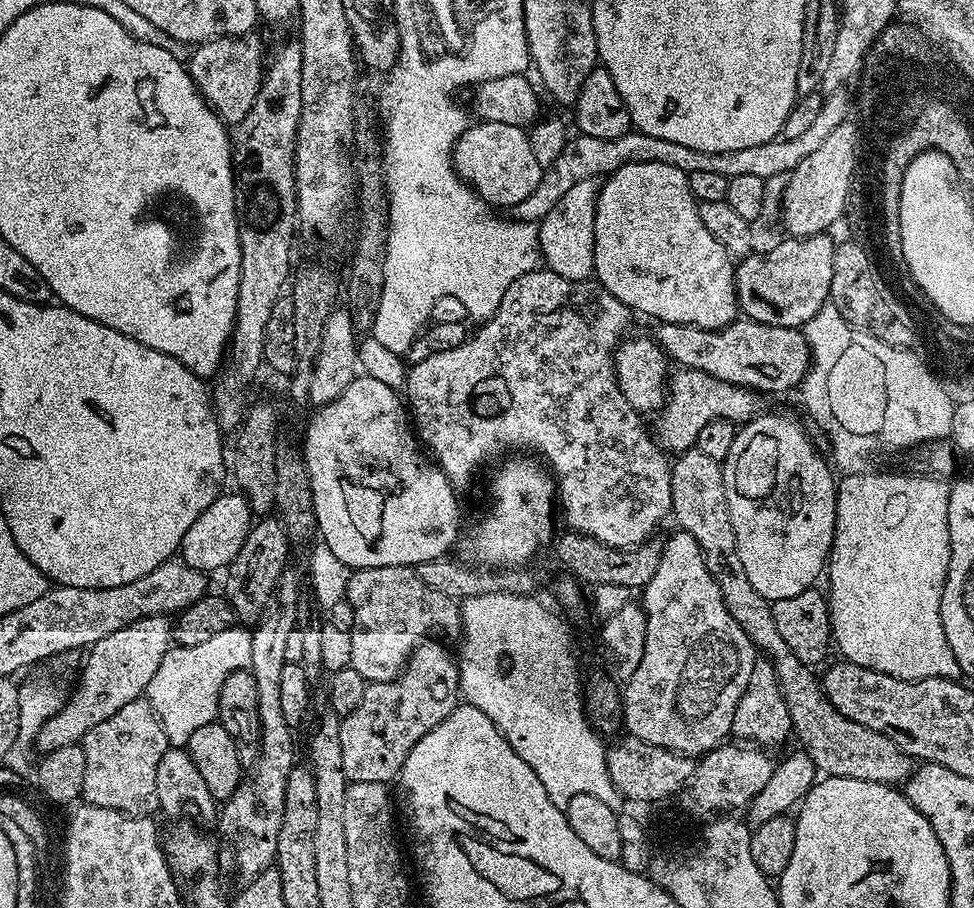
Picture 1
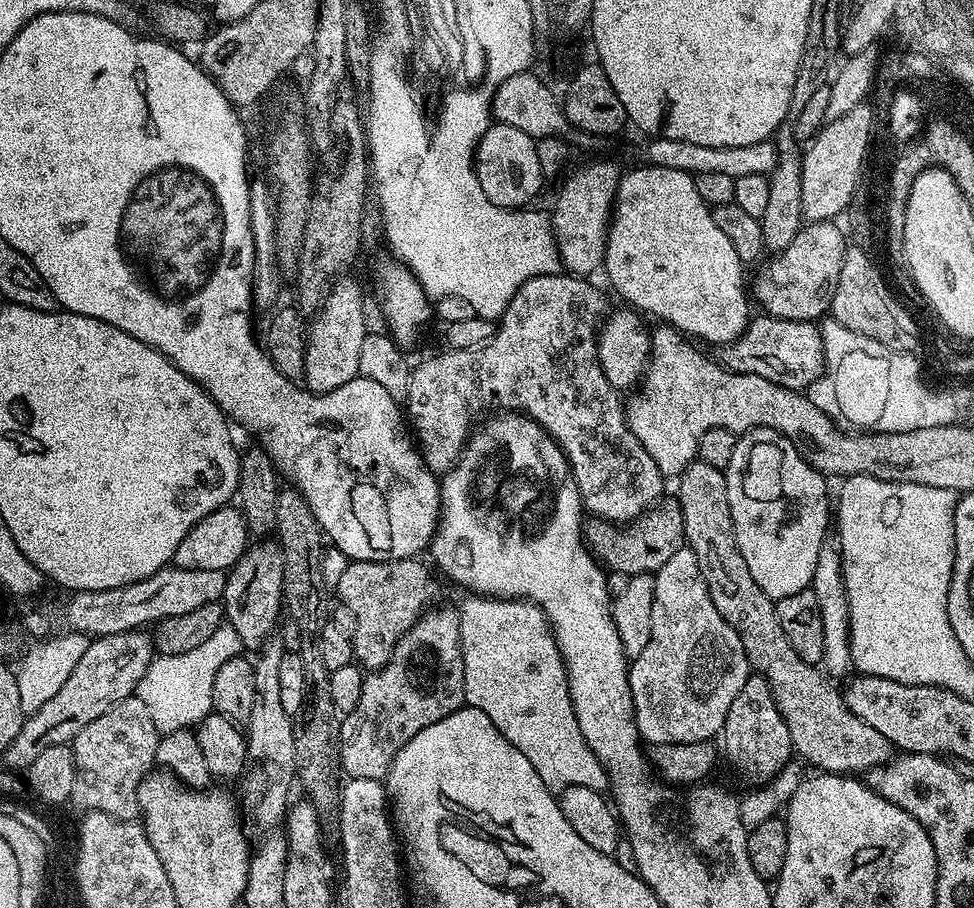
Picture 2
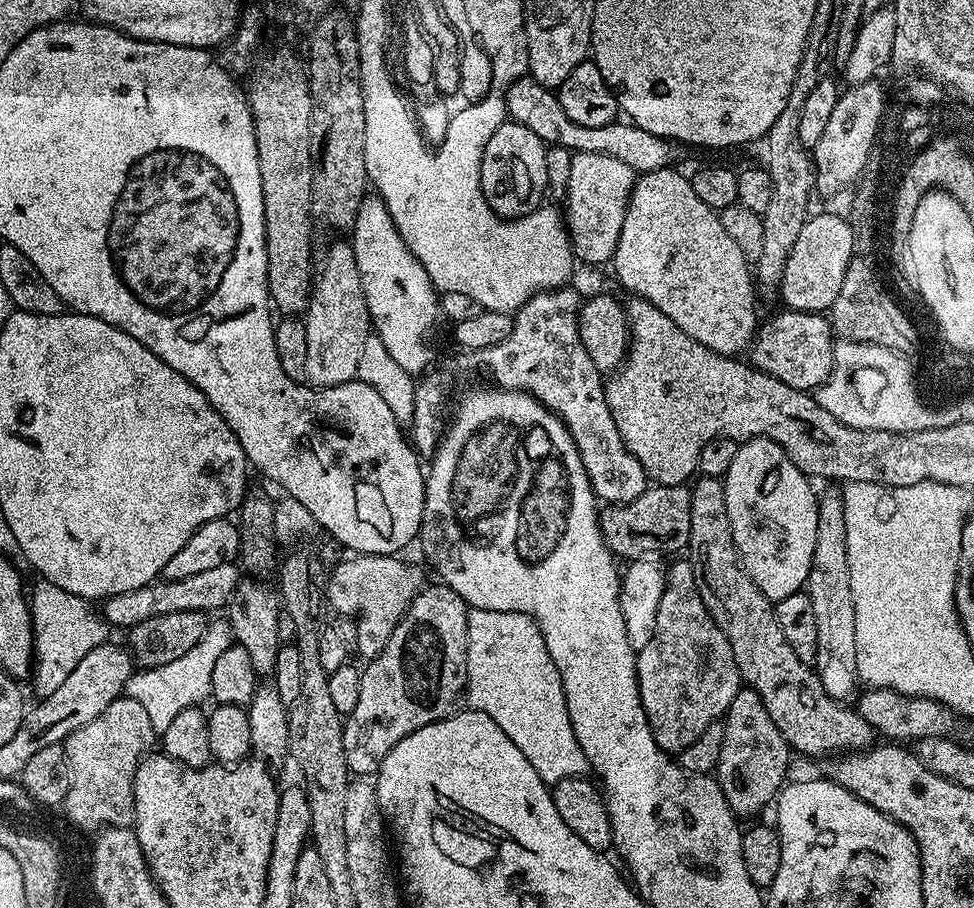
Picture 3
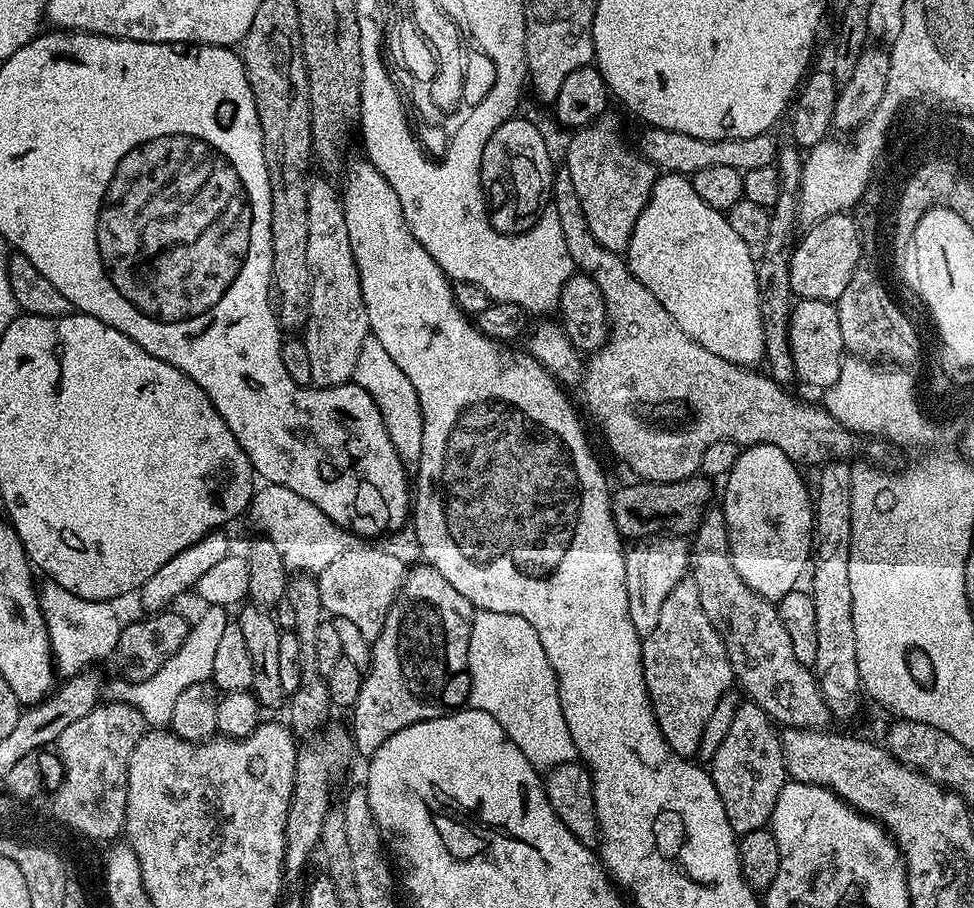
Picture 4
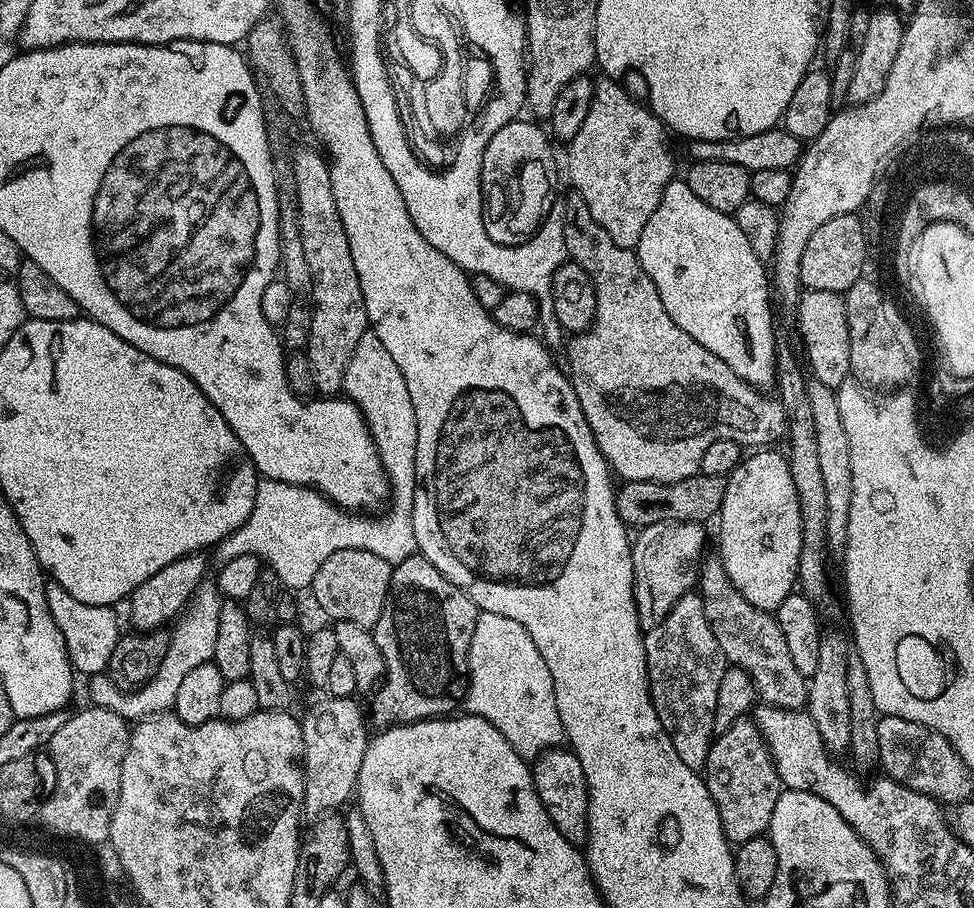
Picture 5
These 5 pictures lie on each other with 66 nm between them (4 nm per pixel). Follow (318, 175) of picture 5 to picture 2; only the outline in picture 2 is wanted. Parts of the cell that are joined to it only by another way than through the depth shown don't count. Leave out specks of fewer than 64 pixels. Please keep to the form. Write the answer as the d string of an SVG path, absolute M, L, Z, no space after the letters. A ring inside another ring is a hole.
M340 278L333 283L326 302L311 321L302 377L303 387L309 392L319 394L338 390L338 386L346 386L346 382L360 375L358 354L362 354L362 342L369 335L370 328L364 321L364 296L360 293L359 286L348 279Z

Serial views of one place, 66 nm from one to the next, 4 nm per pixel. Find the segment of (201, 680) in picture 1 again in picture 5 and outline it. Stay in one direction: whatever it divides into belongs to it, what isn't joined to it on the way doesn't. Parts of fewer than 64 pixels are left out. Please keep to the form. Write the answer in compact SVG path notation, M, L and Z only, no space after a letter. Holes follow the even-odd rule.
M215 583L201 584L187 605L186 611L175 621L168 637L166 658L162 658L162 666L158 666L154 678L150 678L141 688L135 689L131 694L117 694L114 691L112 677L107 671L91 673L87 677L88 696L92 699L89 700L91 707L109 708L114 710L114 714L118 714L129 722L139 722L150 716L157 716L159 712L169 711L176 703L178 689L182 686L186 674L190 674L194 666L202 666L212 659L214 641L218 639L217 607L218 589ZM115 694L120 696L115 696Z

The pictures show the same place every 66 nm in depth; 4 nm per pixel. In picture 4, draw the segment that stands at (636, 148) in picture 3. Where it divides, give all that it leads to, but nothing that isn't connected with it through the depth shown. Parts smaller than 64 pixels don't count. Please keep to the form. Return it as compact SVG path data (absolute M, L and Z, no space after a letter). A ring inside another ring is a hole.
M651 126L637 138L635 147L640 155L645 156L657 170L664 174L691 177L698 170L706 170L710 166L730 166L739 172L749 172L759 168L771 168L776 163L778 141L772 134L763 132L754 138L722 138L707 140L706 138L690 138L690 134L678 134L678 130L662 130Z

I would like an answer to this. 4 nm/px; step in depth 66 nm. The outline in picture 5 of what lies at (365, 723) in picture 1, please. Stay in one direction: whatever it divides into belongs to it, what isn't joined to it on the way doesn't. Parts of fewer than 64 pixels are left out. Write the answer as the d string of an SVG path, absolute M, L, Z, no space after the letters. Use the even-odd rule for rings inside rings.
M417 554L395 565L382 614L371 629L384 659L384 678L371 697L371 719L376 719L380 726L391 726L397 722L444 718L455 713L468 692L468 651L477 615L473 600L458 590L458 586L454 586L454 582L443 576L425 556Z

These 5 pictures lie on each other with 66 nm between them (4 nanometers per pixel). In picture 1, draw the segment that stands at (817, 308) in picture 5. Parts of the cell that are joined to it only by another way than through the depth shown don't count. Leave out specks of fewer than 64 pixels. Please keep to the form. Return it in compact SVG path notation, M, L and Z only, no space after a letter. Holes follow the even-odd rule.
M737 318L724 328L699 328L693 324L660 324L654 332L661 348L677 365L702 370L722 382L751 388L761 394L799 389L812 367L812 351L803 331L786 326L770 326L747 318Z

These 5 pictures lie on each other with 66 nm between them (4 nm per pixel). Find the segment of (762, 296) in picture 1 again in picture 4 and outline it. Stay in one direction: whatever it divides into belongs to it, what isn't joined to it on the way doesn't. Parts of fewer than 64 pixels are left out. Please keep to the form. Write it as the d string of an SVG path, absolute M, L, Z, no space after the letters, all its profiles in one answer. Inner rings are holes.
M839 212L833 216L822 218L816 224L807 229L804 237L795 241L789 258L790 286L793 297L802 300L831 300L835 301L846 290L850 278L860 267L862 257L862 233L861 225L851 220L851 215Z

